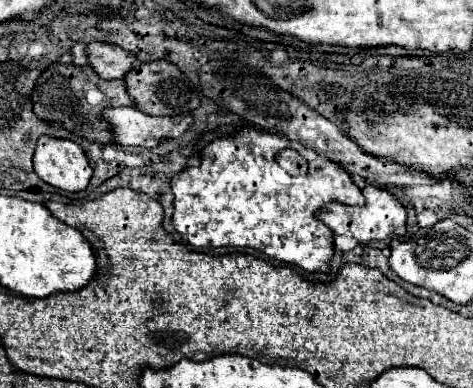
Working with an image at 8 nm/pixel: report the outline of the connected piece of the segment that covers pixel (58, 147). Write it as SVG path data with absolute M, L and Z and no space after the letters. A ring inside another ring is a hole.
M41 136L37 140L33 168L41 180L67 192L85 190L93 176L83 148L73 140L53 136Z

